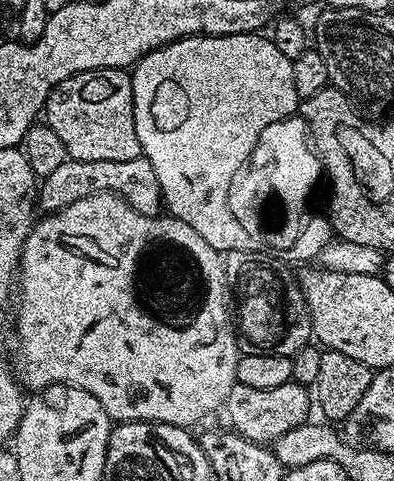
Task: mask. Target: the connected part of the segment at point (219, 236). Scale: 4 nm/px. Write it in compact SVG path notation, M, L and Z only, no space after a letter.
M265 34L233 35L232 37L212 37L211 35L189 35L186 39L178 39L174 43L165 43L160 49L148 53L141 61L135 63L130 75L132 81L132 97L134 98L134 120L136 121L136 137L142 146L142 154L148 161L152 161L152 169L156 169L156 181L160 181L162 202L165 210L174 218L184 221L184 225L192 225L212 249L223 253L232 251L257 251L260 244L246 227L236 221L232 209L228 205L228 189L232 181L239 175L244 164L254 153L254 146L258 144L260 133L272 125L272 121L287 119L299 110L300 100L296 93L296 81L292 81L292 61L272 45L272 41Z

